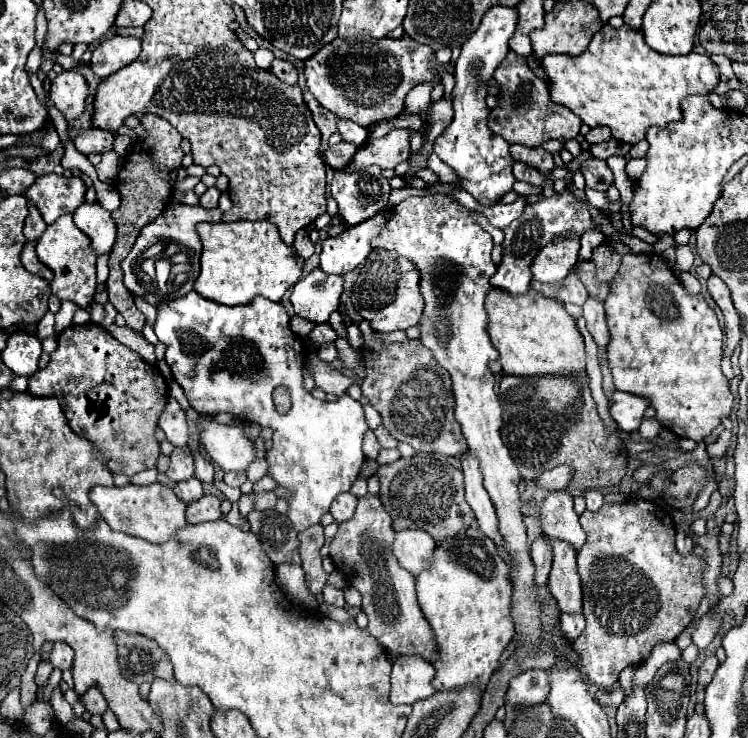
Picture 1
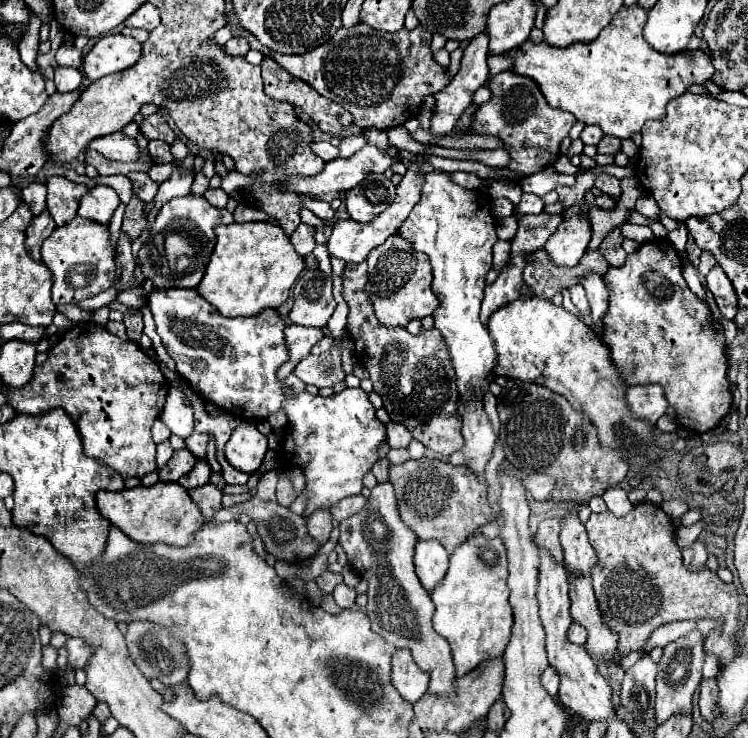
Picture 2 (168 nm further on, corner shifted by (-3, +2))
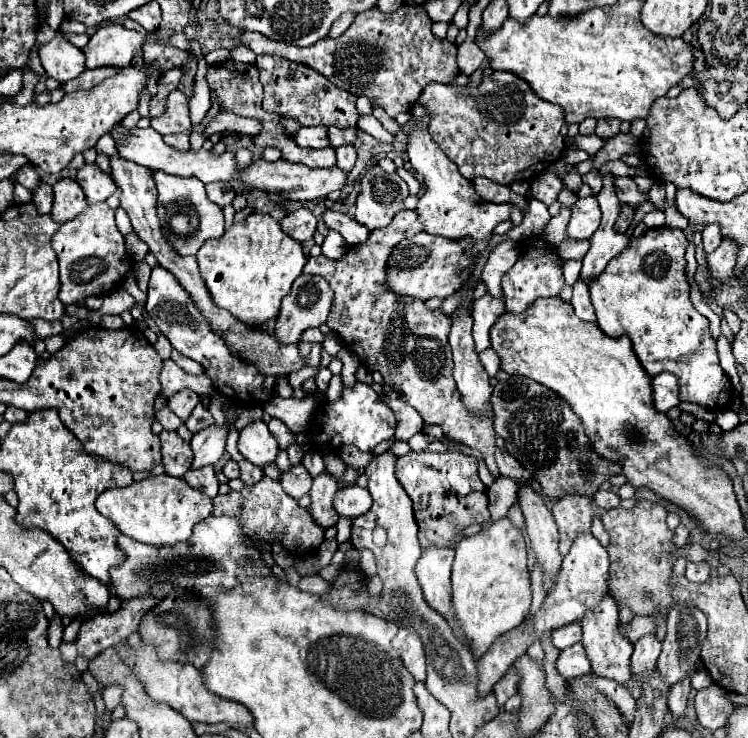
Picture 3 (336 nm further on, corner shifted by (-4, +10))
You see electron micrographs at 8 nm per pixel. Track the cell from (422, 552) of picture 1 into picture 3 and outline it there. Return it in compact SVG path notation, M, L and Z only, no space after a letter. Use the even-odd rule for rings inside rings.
M430 546L422 550L416 564L416 576L424 590L426 602L436 608L444 618L450 616L450 568L454 560L452 548Z

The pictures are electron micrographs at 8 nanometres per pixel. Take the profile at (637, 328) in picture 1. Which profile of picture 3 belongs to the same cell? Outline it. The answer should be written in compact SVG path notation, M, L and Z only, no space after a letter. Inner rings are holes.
M668 226L646 230L640 238L630 238L630 244L608 262L606 270L596 280L592 280L592 284L588 284L590 298L596 308L598 326L612 338L628 336L648 376L656 376L660 372L672 372L678 378L682 402L694 402L702 408L720 412L724 408L730 408L732 404L732 384L726 372L718 364L716 342L710 334L708 318L704 318L690 302L690 284L686 280L686 270L684 270L686 246L688 240L684 232Z

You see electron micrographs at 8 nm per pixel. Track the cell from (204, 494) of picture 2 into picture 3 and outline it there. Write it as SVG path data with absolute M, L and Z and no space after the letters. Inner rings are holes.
M206 466L206 468L200 468L200 470L190 470L190 472L184 474L184 480L186 480L192 488L204 492L208 498L216 498L216 496L218 496L218 486L220 486L220 482L218 482L212 466Z

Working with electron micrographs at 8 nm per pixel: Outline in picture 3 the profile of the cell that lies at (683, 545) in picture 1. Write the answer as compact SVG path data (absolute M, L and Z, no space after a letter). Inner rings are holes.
M688 562L686 566L686 578L692 582L706 582L710 576L710 564L708 562Z

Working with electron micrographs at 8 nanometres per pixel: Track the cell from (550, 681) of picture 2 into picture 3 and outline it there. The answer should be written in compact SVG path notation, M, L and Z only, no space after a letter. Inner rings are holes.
M580 642L562 650L562 654L556 660L556 670L566 680L582 676L582 674L588 674L592 670L590 662L586 658L586 652L584 652L584 648L582 648Z

